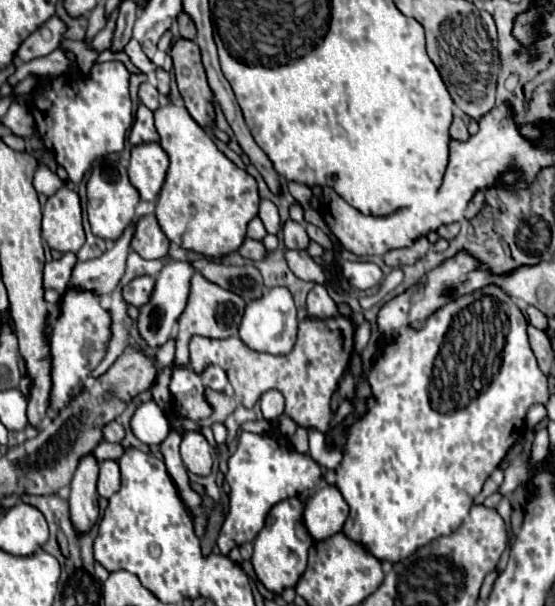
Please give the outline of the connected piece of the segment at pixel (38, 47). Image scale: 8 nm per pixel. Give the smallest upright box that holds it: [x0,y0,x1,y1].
[17,17,65,61]

